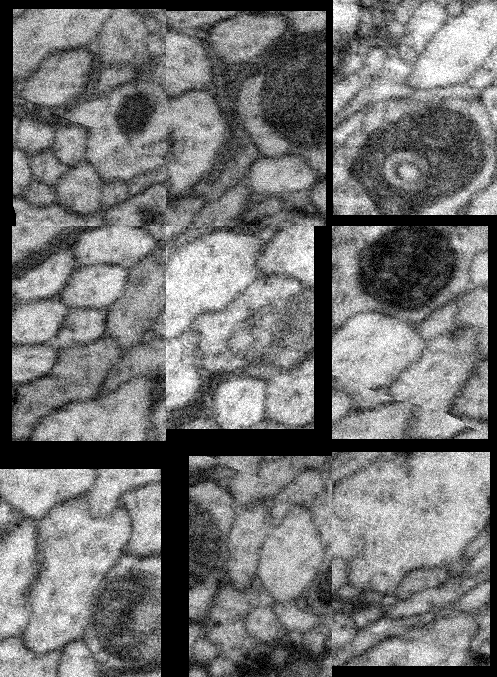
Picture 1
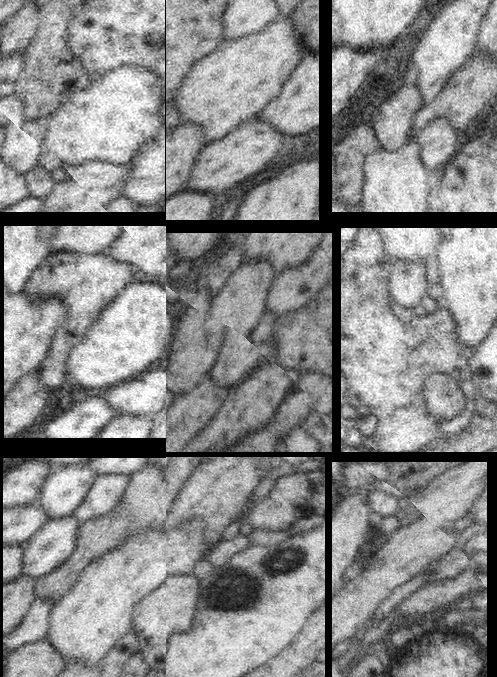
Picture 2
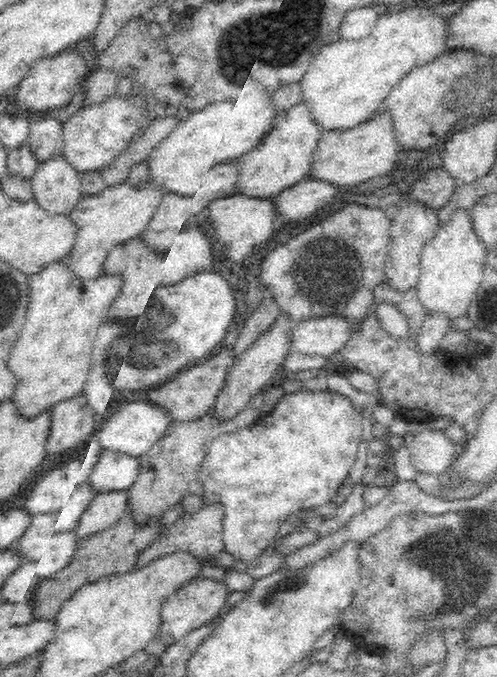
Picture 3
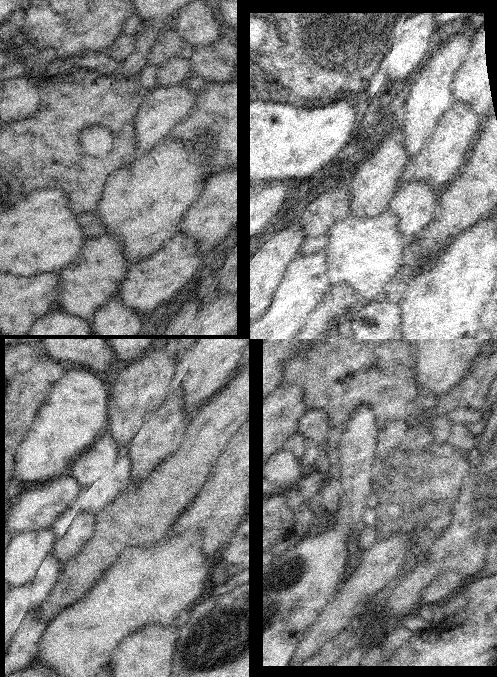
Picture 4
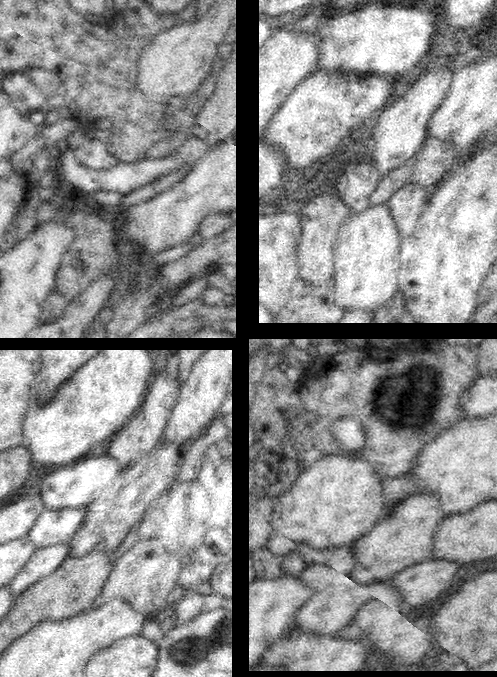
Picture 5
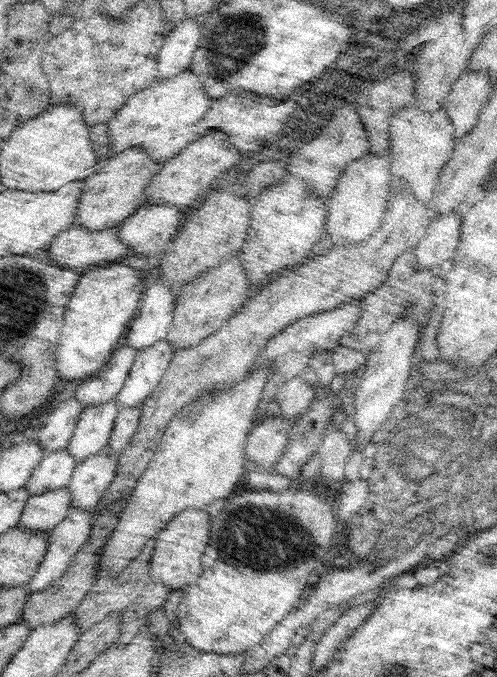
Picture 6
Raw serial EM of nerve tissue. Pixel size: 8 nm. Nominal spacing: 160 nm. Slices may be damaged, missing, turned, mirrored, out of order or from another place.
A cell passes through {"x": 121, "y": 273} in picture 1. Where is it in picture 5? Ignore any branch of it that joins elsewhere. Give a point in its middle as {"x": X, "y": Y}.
{"x": 54, "y": 526}

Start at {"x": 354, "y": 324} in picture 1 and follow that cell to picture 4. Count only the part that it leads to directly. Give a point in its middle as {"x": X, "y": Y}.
{"x": 42, "y": 234}

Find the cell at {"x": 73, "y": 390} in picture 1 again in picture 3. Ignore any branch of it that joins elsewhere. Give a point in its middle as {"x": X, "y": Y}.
{"x": 113, "y": 551}

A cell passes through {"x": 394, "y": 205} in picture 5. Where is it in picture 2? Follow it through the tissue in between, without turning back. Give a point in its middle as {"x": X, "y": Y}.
{"x": 438, "y": 140}

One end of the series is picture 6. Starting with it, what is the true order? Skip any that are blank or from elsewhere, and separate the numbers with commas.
6, 4, 2, 5, 3, 1

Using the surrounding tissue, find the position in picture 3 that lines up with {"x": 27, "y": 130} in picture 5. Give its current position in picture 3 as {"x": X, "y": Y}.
{"x": 356, "y": 431}

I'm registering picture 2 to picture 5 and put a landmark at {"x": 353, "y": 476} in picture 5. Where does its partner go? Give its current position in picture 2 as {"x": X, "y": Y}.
{"x": 158, "y": 83}

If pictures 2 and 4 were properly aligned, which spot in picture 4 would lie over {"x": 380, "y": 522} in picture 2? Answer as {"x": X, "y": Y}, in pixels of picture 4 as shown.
{"x": 370, "y": 524}

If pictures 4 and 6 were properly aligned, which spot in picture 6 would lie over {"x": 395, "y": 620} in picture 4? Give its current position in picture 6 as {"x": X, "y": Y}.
{"x": 395, "y": 570}

